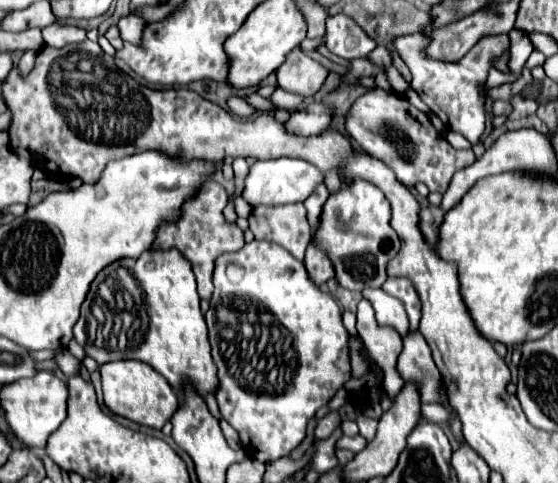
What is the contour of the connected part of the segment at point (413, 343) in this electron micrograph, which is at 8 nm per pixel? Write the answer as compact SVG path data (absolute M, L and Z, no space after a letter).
M409 332L403 338L403 352L399 354L397 370L405 382L419 382L419 386L423 386L423 402L437 402L447 410L451 408L443 394L439 394L439 370L421 334Z

